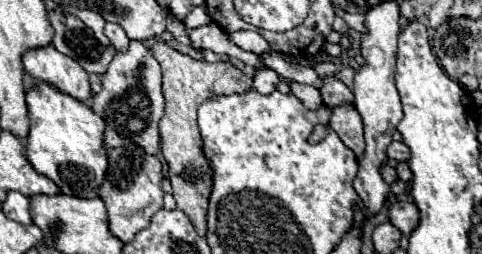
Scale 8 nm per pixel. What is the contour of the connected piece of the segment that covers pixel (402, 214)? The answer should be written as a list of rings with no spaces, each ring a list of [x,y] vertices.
[[[396,202],[390,208],[390,222],[402,230],[402,234],[410,234],[420,222],[420,212],[414,202]]]

